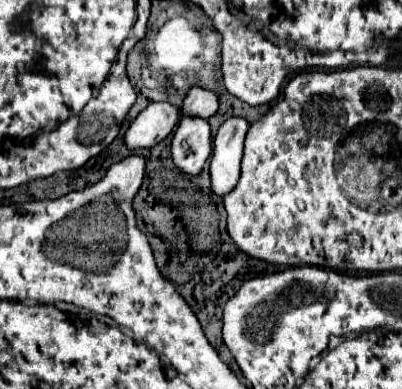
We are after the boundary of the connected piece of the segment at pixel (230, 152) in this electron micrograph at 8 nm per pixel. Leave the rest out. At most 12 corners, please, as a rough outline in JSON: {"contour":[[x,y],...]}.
{"contour":[[230,117],[214,137],[212,191],[236,187],[248,121]]}

